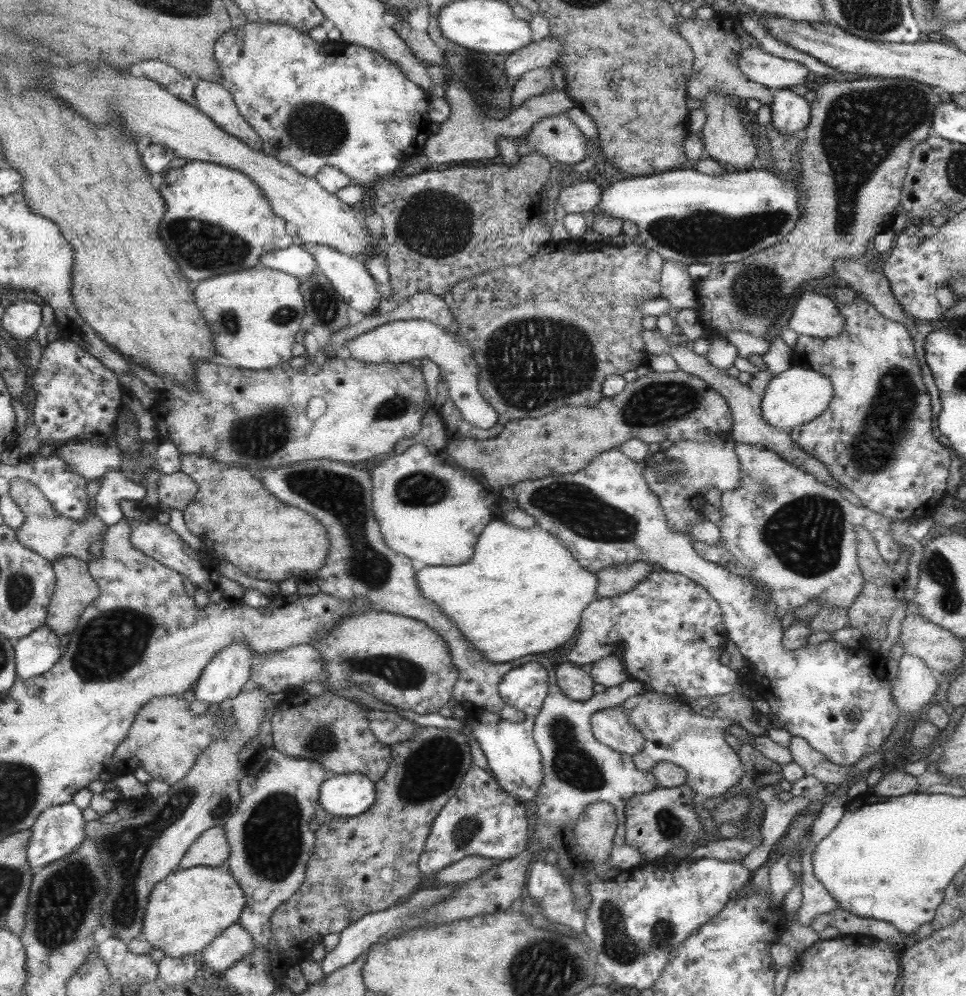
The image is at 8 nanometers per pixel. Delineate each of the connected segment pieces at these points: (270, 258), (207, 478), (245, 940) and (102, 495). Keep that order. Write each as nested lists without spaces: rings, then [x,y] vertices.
[[[301,243],[282,250],[264,253],[259,261],[259,266],[280,270],[286,274],[294,275],[300,280],[312,276],[312,272],[317,269],[315,258],[306,251]]]
[[[181,454],[181,472],[190,476],[199,488],[194,500],[182,511],[188,530],[206,543],[208,550],[214,550],[214,554],[236,564],[246,576],[276,583],[290,577],[308,581],[313,580],[328,560],[331,539],[326,534],[325,525],[312,514],[282,502],[250,470],[217,462],[206,454]]]
[[[238,922],[214,938],[213,943],[198,958],[221,974],[229,970],[234,962],[250,955],[254,948],[255,938]]]
[[[123,470],[111,471],[100,482],[100,490],[95,498],[96,513],[108,526],[114,526],[126,518],[122,500],[142,500],[146,491],[142,485],[128,478]]]

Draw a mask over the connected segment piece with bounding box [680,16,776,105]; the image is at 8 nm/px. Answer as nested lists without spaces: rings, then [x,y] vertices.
[[[721,16],[712,17],[710,20],[702,20],[702,18],[687,20],[680,26],[680,32],[686,36],[686,41],[692,46],[695,54],[695,71],[692,72],[692,78],[688,82],[688,96],[690,98],[703,101],[712,92],[724,92],[724,94],[730,94],[730,96],[742,101],[756,98],[762,105],[773,103],[776,90],[748,80],[736,62],[732,65],[732,61],[730,61],[732,46],[730,46],[730,42],[726,42],[730,34],[722,29]]]

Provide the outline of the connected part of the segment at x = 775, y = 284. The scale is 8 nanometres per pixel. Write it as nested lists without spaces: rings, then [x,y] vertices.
[[[908,78],[834,81],[818,86],[816,97],[810,102],[811,118],[804,130],[804,142],[795,159],[796,164],[802,164],[802,170],[794,168],[801,191],[801,220],[776,245],[760,249],[740,262],[712,266],[710,273],[697,281],[699,319],[707,334],[724,338],[725,332],[740,331],[766,339],[768,330],[784,314],[784,298],[792,300],[804,282],[830,276],[838,258],[860,260],[868,242],[876,234],[889,230],[894,216],[901,210],[901,192],[914,146],[929,140],[933,134],[934,110],[942,102],[940,94],[944,93],[938,87]]]

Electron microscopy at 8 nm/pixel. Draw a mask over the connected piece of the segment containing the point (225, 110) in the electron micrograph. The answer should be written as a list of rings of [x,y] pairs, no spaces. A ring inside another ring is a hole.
[[[199,79],[195,86],[194,98],[194,105],[209,115],[222,130],[244,140],[254,150],[263,148],[261,136],[249,126],[248,120],[238,110],[230,90],[226,90],[218,82]]]

